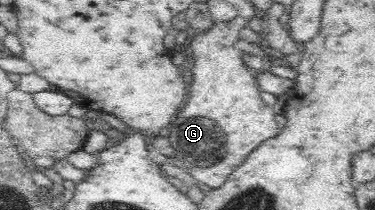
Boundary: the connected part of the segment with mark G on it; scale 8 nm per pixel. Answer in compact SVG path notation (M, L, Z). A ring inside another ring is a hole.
M241 16L225 23L214 23L209 31L191 34L188 40L191 54L193 54L193 68L191 68L191 84L185 102L172 116L167 127L166 135L182 152L182 164L190 178L195 178L198 185L205 185L209 189L220 188L227 180L230 172L245 160L245 157L258 144L279 134L281 128L275 121L272 107L267 105L260 96L261 89L257 83L254 71L243 62L243 52L235 45L240 41L239 33L248 22Z

